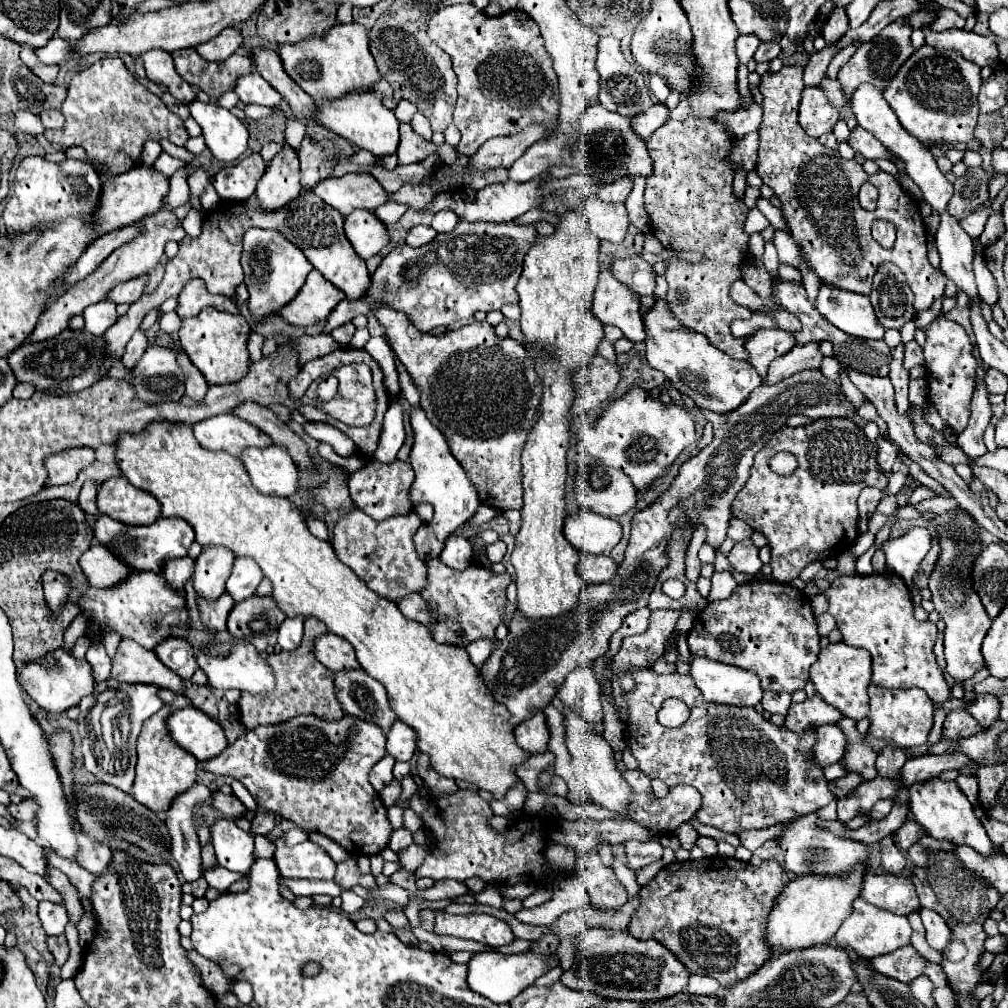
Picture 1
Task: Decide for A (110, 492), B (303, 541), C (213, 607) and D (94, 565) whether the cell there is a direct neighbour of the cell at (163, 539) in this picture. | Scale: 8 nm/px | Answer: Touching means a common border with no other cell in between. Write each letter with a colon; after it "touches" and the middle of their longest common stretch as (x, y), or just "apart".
A: touches (128, 524)
B: touches (185, 521)
C: apart
D: touches (115, 554)

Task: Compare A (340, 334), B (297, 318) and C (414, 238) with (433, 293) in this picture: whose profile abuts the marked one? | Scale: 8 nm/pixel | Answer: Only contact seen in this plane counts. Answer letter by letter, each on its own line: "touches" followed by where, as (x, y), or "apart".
A: touches (339, 326)
B: touches (332, 310)
C: touches (422, 245)

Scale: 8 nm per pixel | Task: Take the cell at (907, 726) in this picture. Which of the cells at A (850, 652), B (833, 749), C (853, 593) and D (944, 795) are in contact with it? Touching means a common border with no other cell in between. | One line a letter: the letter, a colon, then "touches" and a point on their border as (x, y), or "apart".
A: touches (867, 699)
B: apart
C: touches (907, 688)
D: apart

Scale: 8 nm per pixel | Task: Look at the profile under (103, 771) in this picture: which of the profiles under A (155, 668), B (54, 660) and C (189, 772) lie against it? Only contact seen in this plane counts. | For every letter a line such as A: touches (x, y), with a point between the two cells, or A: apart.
A: touches (135, 682)
B: touches (87, 694)
C: touches (135, 747)

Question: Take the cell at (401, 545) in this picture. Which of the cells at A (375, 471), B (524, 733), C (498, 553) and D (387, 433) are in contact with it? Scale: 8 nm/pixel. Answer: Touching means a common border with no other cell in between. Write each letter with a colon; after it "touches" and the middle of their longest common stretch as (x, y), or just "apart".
A: touches (381, 520)
B: apart
C: apart
D: apart

